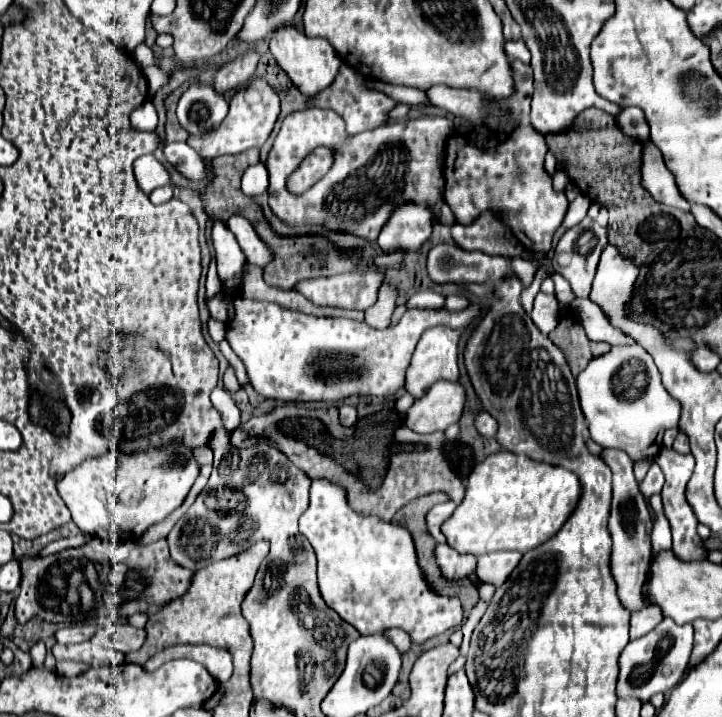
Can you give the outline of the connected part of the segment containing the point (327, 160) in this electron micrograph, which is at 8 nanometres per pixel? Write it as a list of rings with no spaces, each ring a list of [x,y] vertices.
[[[317,147],[313,153],[309,153],[303,163],[299,165],[299,169],[289,177],[287,181],[287,189],[293,195],[301,195],[305,193],[311,185],[315,185],[331,167],[333,163],[333,153],[331,149],[325,147]]]

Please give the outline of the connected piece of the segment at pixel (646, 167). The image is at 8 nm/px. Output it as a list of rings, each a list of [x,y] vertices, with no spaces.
[[[650,141],[643,145],[641,185],[651,193],[651,197],[663,205],[677,207],[681,211],[689,211],[691,205],[681,197],[673,173],[665,167],[661,151]]]

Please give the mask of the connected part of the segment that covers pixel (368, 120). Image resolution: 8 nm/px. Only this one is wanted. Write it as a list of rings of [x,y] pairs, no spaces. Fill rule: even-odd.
[[[347,63],[341,65],[337,77],[335,77],[335,83],[331,83],[331,87],[327,87],[325,91],[317,93],[311,101],[313,107],[325,107],[325,109],[333,109],[335,113],[339,113],[345,123],[347,123],[347,133],[349,135],[355,135],[355,133],[361,133],[361,131],[369,131],[369,129],[375,129],[379,125],[385,123],[387,119],[387,111],[393,109],[397,105],[397,101],[389,99],[385,93],[379,93],[379,91],[371,91],[363,85],[363,77],[353,69],[349,67]]]

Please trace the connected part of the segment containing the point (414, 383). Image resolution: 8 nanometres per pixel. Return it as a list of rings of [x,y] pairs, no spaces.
[[[431,327],[423,333],[423,337],[417,343],[417,349],[413,353],[413,359],[407,367],[407,373],[405,373],[405,391],[407,393],[411,393],[417,399],[439,379],[457,381],[457,377],[459,377],[459,367],[457,367],[459,335],[461,335],[461,331],[453,331],[449,327]]]

